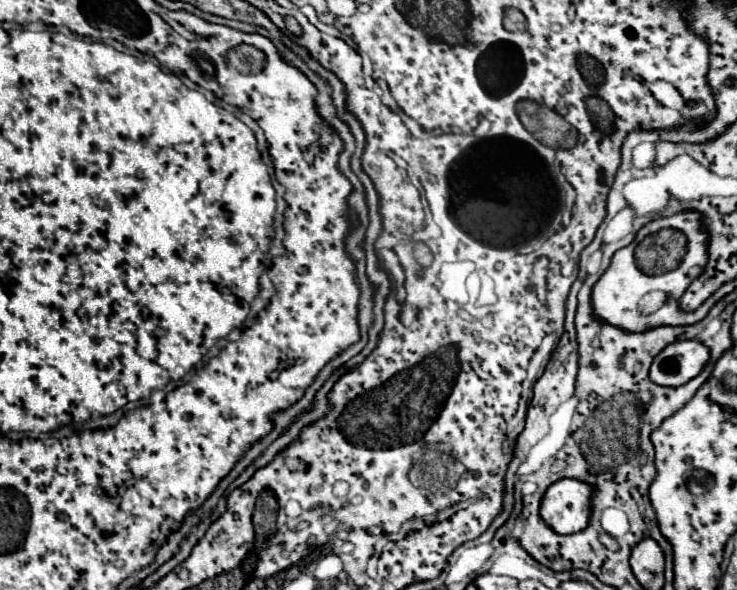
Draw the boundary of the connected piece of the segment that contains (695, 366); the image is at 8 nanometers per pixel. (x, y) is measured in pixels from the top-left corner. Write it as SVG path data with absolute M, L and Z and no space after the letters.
M683 339L665 347L651 363L649 379L661 387L679 387L701 373L709 361L709 349L703 343Z

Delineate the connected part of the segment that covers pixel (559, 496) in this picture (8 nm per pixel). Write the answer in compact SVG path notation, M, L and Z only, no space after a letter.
M559 479L543 495L541 519L559 535L577 533L587 527L593 487L577 479Z

